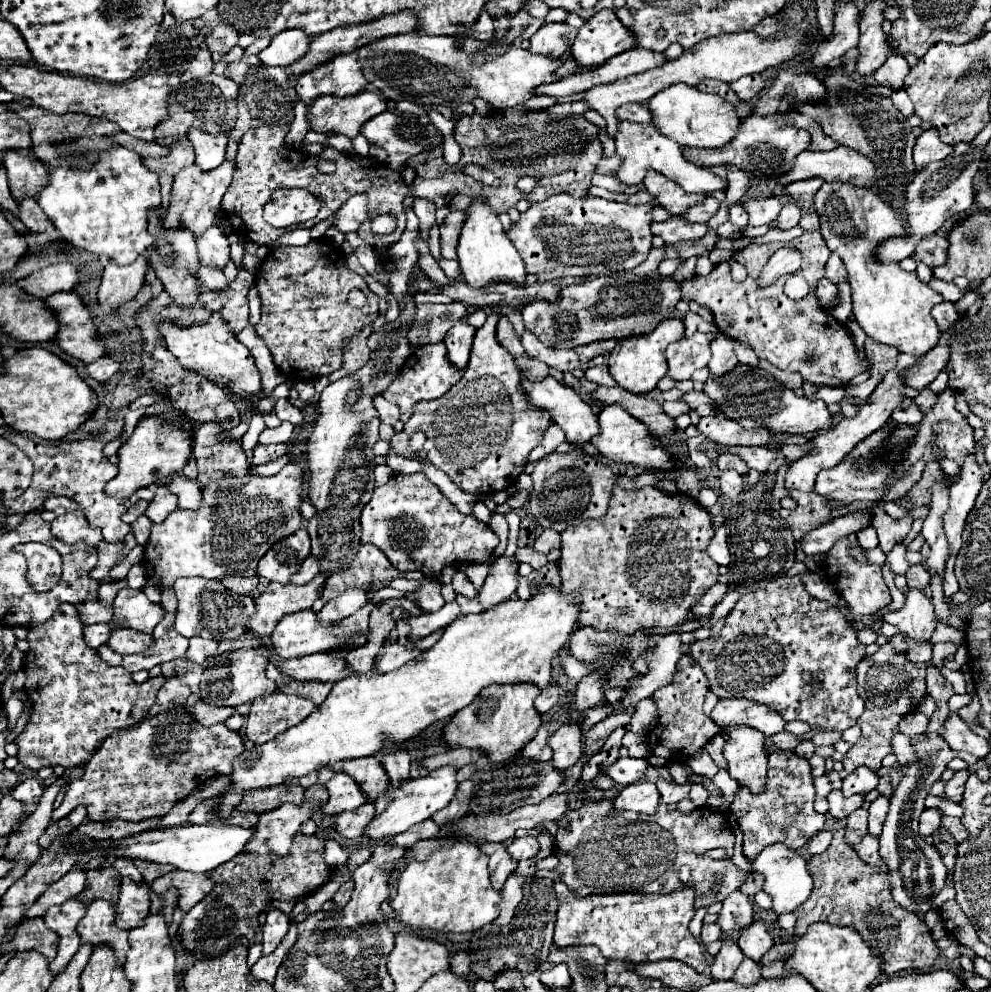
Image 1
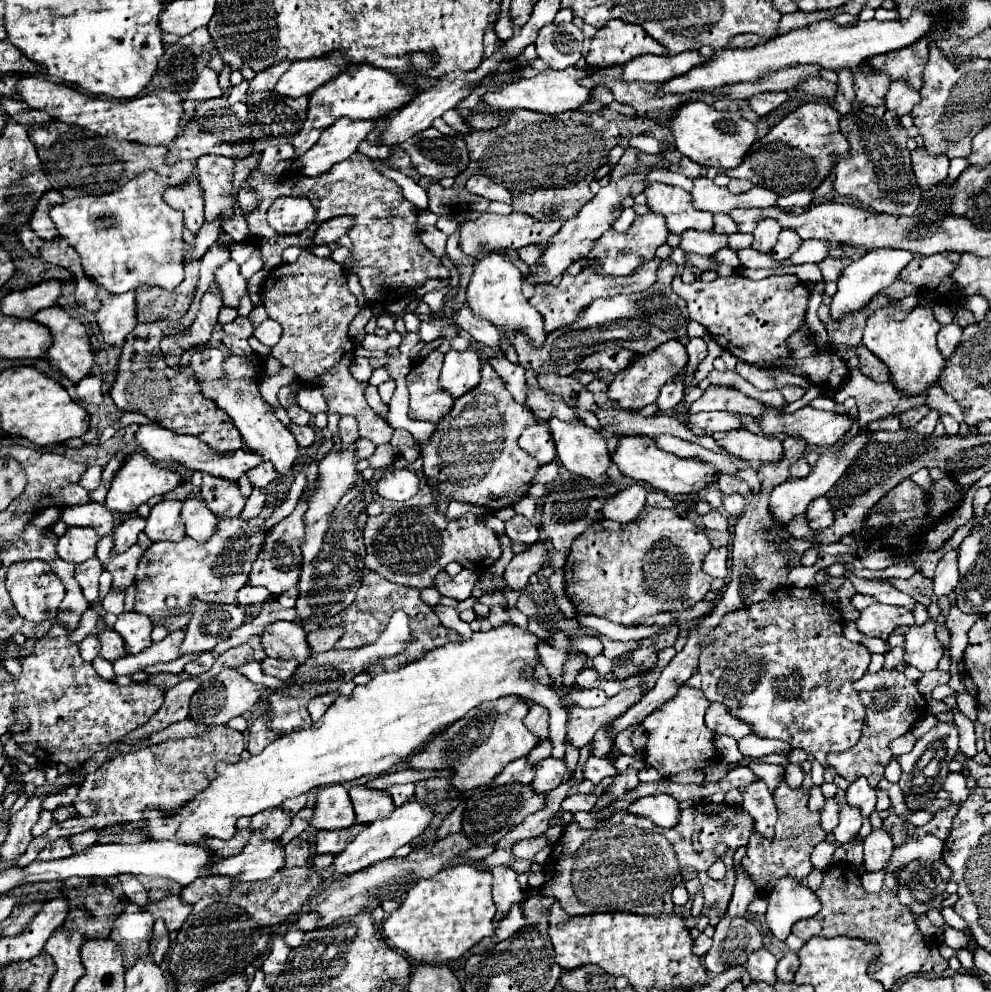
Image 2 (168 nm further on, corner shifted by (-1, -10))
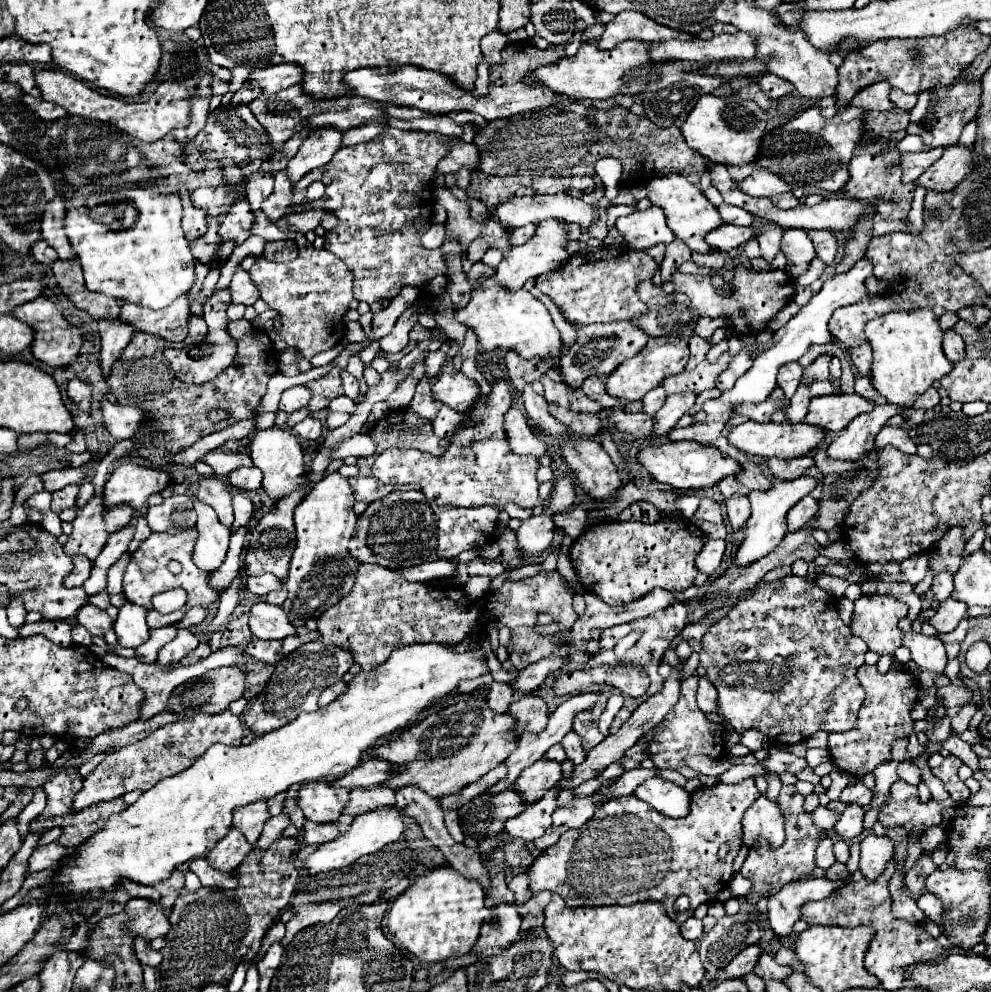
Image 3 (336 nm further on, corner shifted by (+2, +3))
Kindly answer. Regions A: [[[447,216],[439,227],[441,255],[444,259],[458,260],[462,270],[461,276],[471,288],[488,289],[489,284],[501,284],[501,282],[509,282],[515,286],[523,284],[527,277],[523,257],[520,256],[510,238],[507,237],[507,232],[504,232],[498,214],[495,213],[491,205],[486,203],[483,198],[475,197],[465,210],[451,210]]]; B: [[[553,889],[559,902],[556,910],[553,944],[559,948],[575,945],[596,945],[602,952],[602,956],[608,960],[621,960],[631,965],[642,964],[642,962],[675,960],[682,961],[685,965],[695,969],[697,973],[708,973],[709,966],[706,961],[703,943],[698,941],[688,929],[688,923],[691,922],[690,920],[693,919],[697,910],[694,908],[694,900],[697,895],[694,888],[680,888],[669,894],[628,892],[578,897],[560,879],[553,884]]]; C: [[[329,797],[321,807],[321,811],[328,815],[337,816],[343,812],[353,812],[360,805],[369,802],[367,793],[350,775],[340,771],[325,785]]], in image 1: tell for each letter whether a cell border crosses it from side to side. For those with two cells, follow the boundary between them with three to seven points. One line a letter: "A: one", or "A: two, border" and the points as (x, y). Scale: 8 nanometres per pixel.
A: two, border (465, 210), (464, 220), (455, 247), (457, 258)
B: one
C: one

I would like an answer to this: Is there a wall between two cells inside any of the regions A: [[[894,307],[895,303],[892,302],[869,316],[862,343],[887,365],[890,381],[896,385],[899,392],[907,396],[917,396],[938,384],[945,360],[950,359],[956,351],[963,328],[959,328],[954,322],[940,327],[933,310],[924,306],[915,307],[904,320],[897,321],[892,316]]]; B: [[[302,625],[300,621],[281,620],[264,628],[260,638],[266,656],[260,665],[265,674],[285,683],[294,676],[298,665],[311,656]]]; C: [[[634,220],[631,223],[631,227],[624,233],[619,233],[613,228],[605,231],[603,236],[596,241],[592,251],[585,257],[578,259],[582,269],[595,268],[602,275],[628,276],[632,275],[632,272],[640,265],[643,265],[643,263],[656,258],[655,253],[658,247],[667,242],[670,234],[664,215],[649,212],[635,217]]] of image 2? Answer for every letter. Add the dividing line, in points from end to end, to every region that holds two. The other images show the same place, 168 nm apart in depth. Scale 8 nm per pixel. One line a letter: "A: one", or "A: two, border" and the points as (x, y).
A: two, border (940, 327), (936, 334), (937, 348), (946, 359)
B: two, border (266, 656), (281, 659), (295, 658), (300, 662)
C: one

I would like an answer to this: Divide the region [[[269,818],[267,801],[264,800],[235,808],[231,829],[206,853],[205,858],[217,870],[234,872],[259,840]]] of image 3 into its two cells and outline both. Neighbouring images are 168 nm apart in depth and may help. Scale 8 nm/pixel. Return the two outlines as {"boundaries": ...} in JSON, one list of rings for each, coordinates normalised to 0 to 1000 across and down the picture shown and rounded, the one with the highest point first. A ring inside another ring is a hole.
{"boundaries":[[[[262,806],[248,813],[236,816],[236,829],[234,834],[244,838],[250,849],[257,852],[265,839],[270,826],[273,825],[269,807]]],[[[233,834],[227,845],[214,854],[214,857],[208,860],[207,865],[213,870],[214,874],[227,880],[236,879],[246,864],[254,857],[255,851],[250,849],[243,837]]]]}

